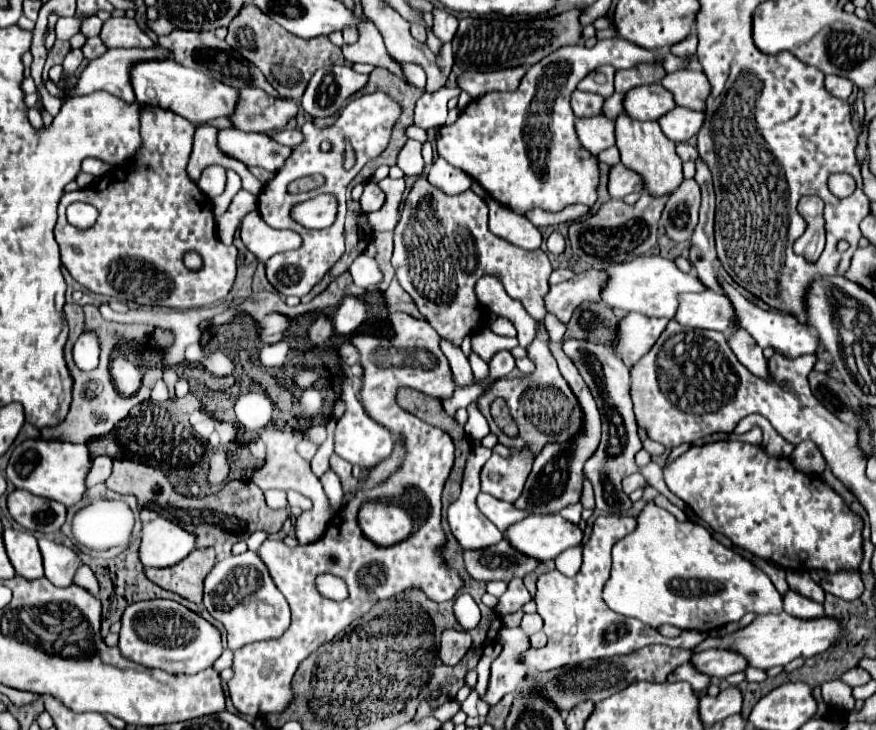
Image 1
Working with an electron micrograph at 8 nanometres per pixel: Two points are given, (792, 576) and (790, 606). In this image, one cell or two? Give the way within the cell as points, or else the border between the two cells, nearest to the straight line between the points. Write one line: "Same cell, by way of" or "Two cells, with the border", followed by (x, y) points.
Two cells, with the border (790, 590), (796, 591), (797, 593), (800, 593), (801, 595), (808, 597), (809, 599), (813, 599), (813, 601), (817, 601), (817, 603), (823, 604)

